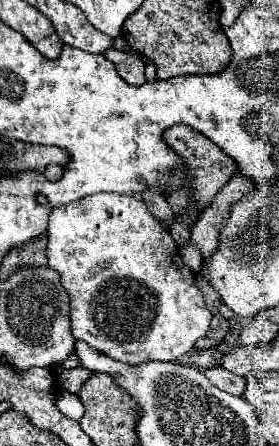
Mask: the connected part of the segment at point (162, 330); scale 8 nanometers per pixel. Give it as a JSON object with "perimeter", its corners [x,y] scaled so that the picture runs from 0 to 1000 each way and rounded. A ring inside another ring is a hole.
{"perimeter":[[[337,433],[287,451],[194,464],[172,487],[172,594],[222,621],[251,666],[258,751],[358,791],[459,814],[631,809],[746,747],[753,697],[738,693],[703,617],[652,590],[645,563],[573,496],[545,487],[509,446],[423,433]]]}

